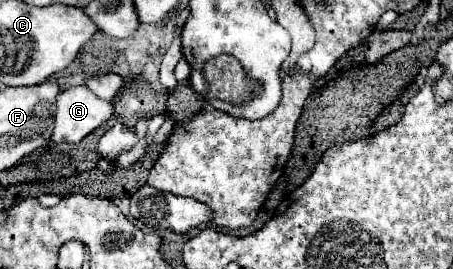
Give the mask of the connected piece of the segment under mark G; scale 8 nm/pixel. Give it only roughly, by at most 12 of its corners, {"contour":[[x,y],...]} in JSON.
{"contour":[[88,87],[56,99],[52,141],[78,143],[114,115]]}

